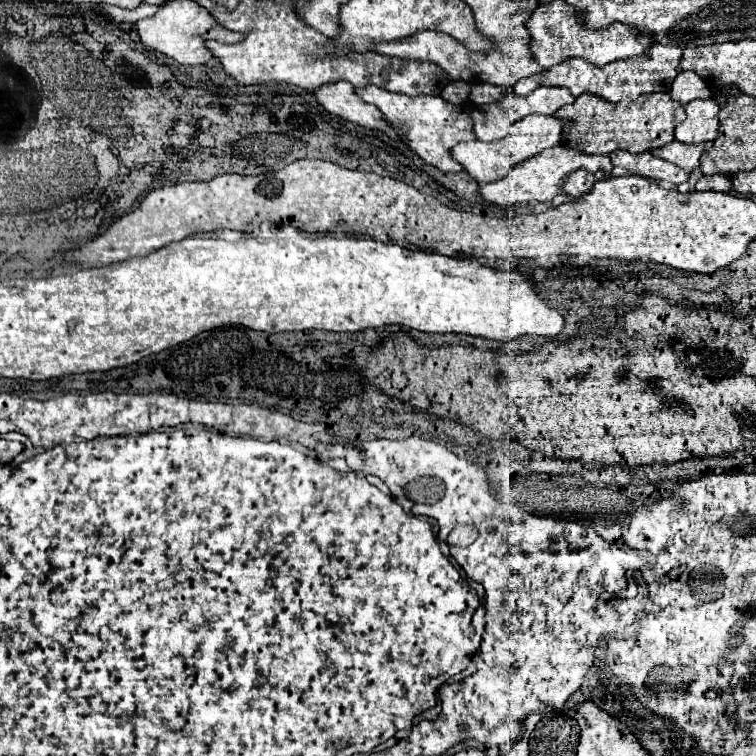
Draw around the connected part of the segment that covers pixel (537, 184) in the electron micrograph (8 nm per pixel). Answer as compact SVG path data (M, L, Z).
M562 145L546 149L538 155L534 155L534 159L516 165L504 179L494 181L494 183L486 183L480 185L480 195L496 205L516 205L516 203L530 203L530 201L542 201L542 203L550 203L552 197L562 189L564 177L576 169L588 169L590 173L596 173L598 169L604 171L612 171L612 163L610 157L606 155L586 155L586 153L578 153L572 149L566 149Z

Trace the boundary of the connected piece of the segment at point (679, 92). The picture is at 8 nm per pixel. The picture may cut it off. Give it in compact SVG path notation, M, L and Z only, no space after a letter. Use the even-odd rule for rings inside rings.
M678 73L674 83L672 83L672 89L670 89L670 97L674 101L678 101L680 105L686 105L694 99L706 99L706 97L712 97L712 91L710 91L710 85L696 77L694 73Z

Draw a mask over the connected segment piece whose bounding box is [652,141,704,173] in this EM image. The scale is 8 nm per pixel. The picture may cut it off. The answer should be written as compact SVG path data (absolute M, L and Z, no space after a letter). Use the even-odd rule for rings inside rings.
M672 141L664 147L654 149L652 153L656 157L662 157L674 165L678 165L680 169L684 169L686 173L690 173L692 169L696 169L700 165L700 155L702 155L704 147L702 145L688 145L688 143L680 143L680 141Z

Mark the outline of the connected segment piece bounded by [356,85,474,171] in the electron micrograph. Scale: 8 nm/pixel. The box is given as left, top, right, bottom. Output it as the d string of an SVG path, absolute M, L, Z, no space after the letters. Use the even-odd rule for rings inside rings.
M366 85L356 89L358 97L366 103L376 105L386 121L396 129L396 133L410 145L410 149L420 155L428 165L434 165L442 171L462 171L462 167L452 159L450 149L462 141L472 141L472 119L470 119L470 105L452 105L442 97L434 95L418 95L408 97L402 93L392 93L376 85ZM406 127L406 129L402 129Z

